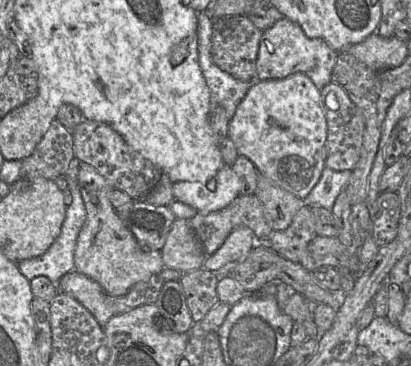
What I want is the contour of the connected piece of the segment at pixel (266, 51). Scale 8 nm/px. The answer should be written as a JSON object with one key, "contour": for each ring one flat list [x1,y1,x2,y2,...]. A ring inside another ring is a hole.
{"contour":[[283,17,262,33,256,61,256,80,283,79,302,72,321,90,331,82,337,56,338,52,327,42,307,37,299,24]]}

